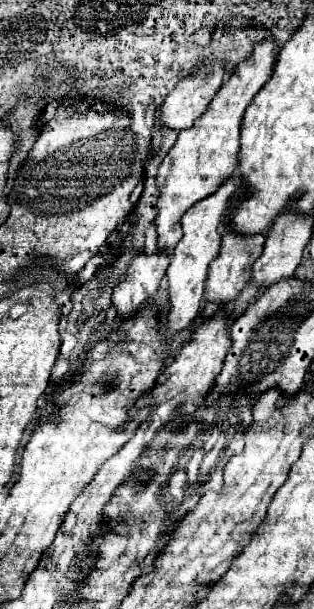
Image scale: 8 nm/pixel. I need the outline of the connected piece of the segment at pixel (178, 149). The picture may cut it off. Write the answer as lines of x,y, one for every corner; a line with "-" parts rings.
262,40
262,44
254,46
250,58
242,60
238,68
228,76
222,84
216,98
210,102
208,110
194,120
194,124
180,132
174,148
166,154
156,184
160,190
158,196
158,216
156,216
156,230
158,230
158,248
172,254
174,246
182,238
180,218
182,214
196,204
198,200
216,192
216,188
234,174
238,166
238,140
240,140
240,126
246,106
252,102
254,94
270,80
272,70
276,64
276,46
274,40

